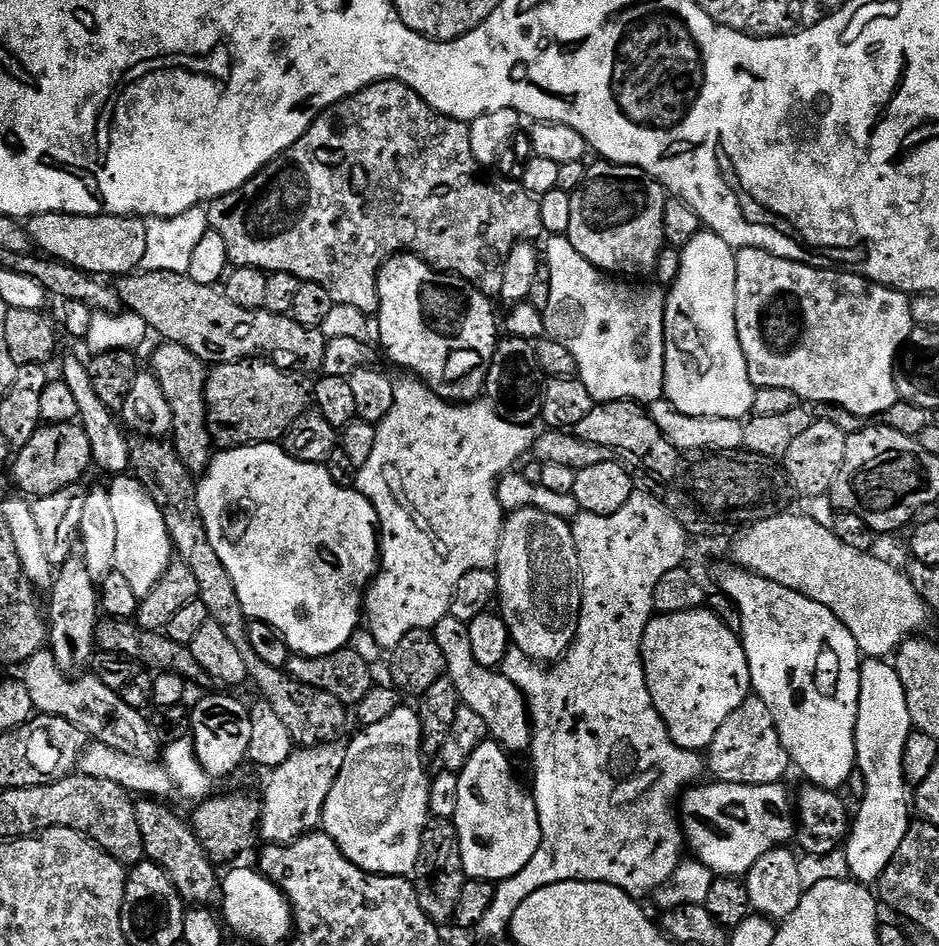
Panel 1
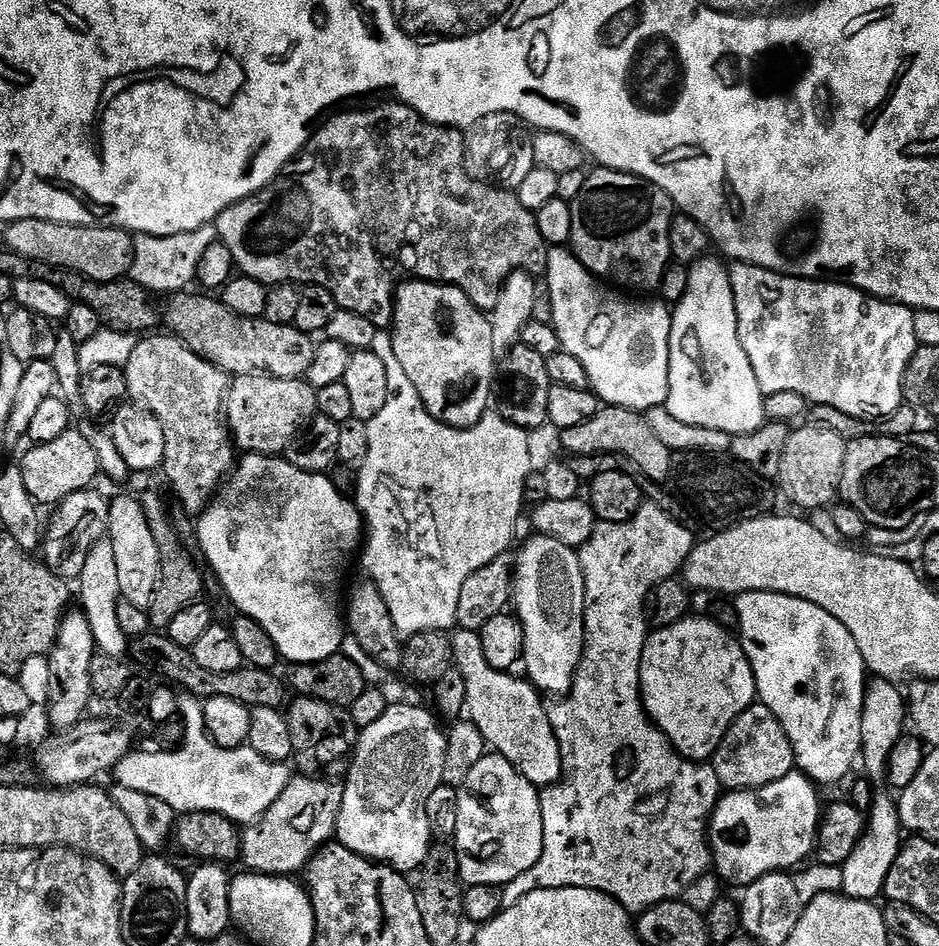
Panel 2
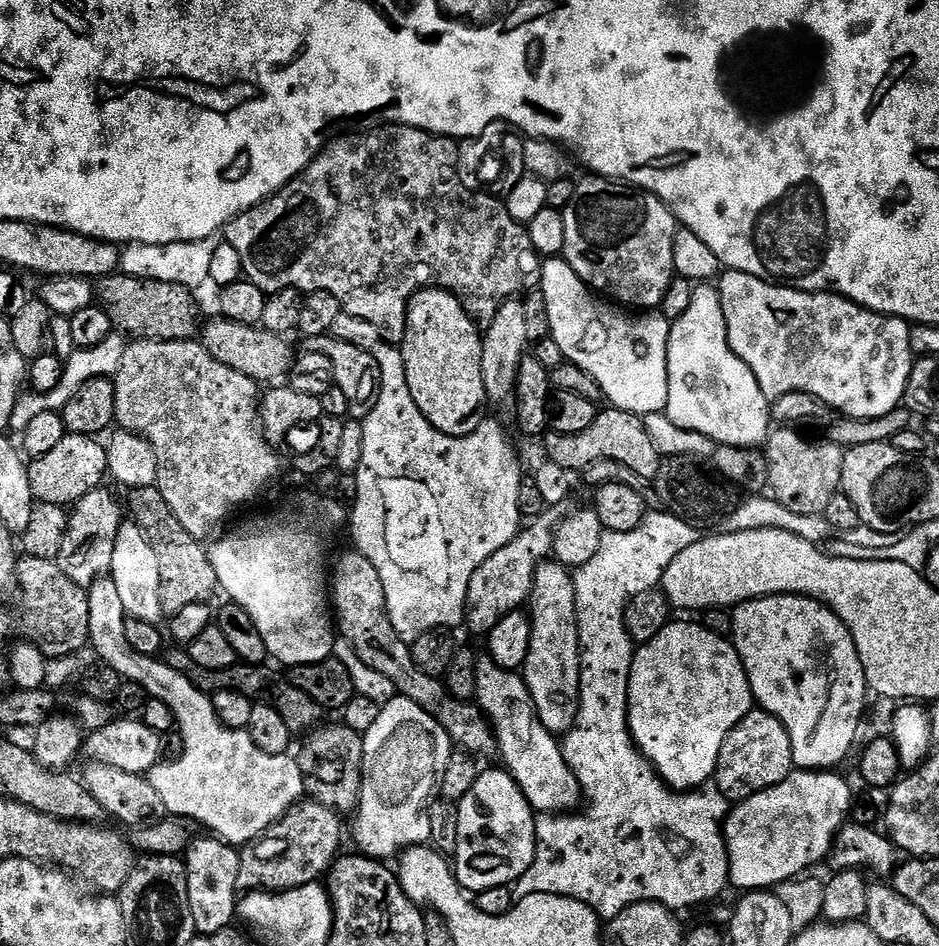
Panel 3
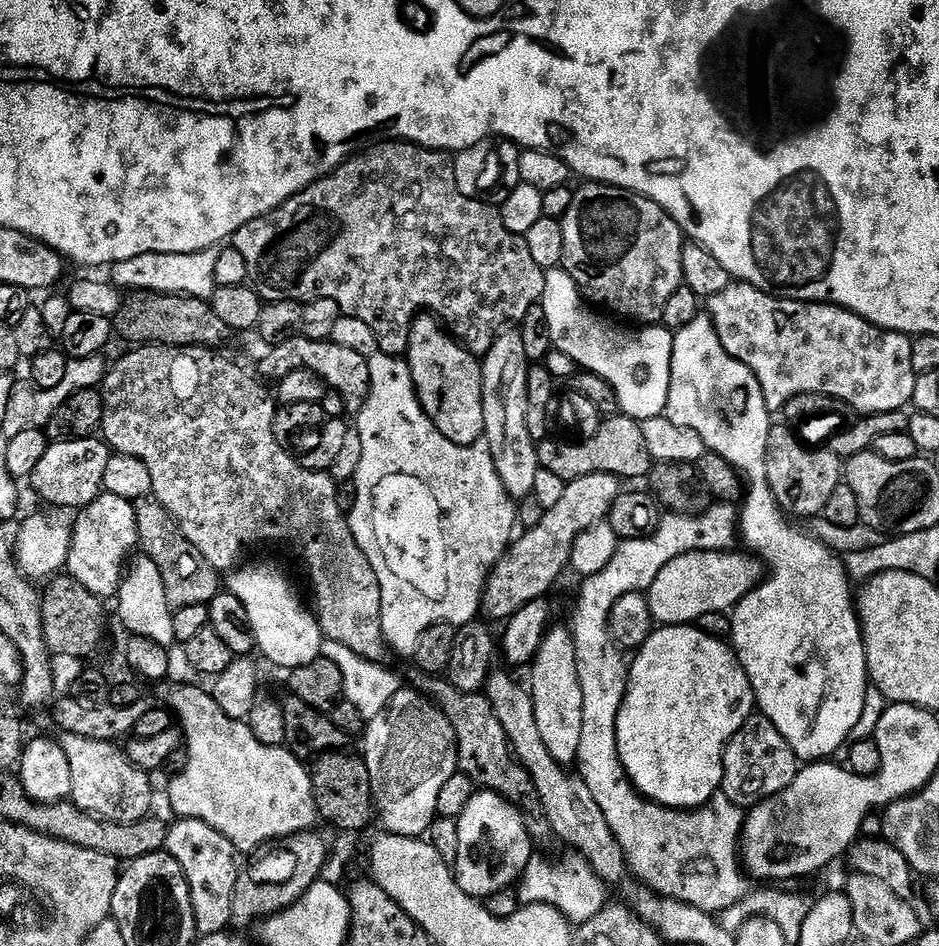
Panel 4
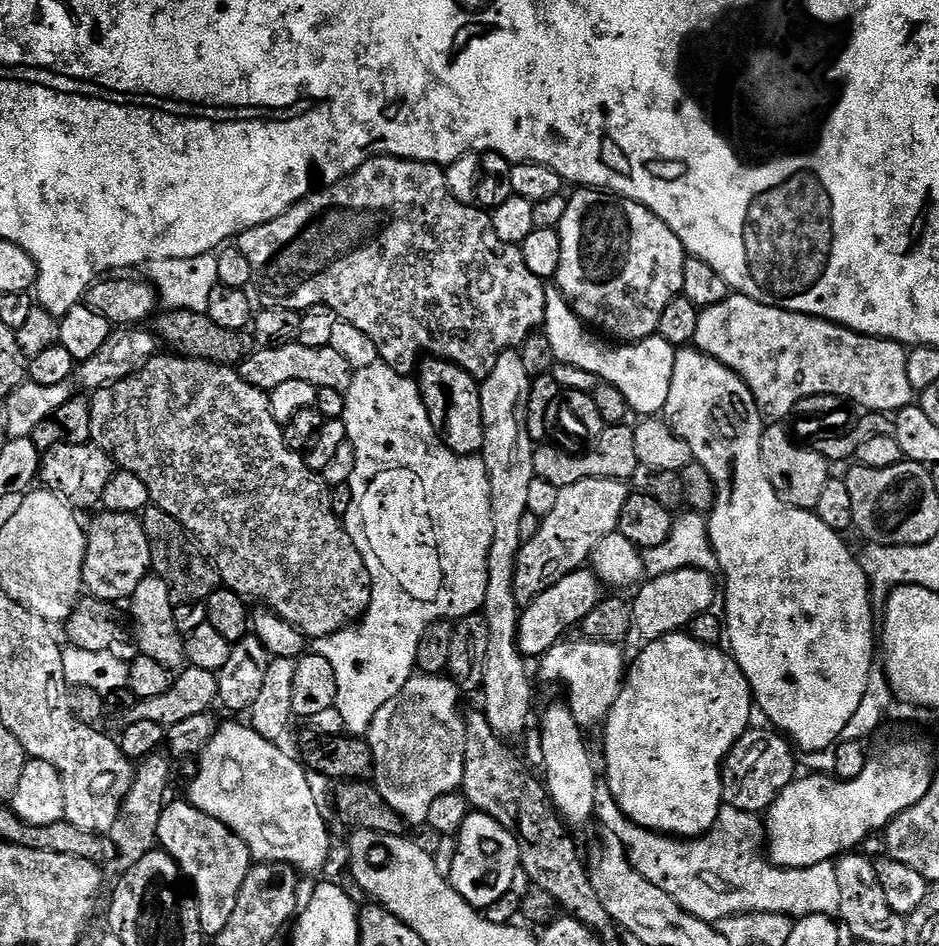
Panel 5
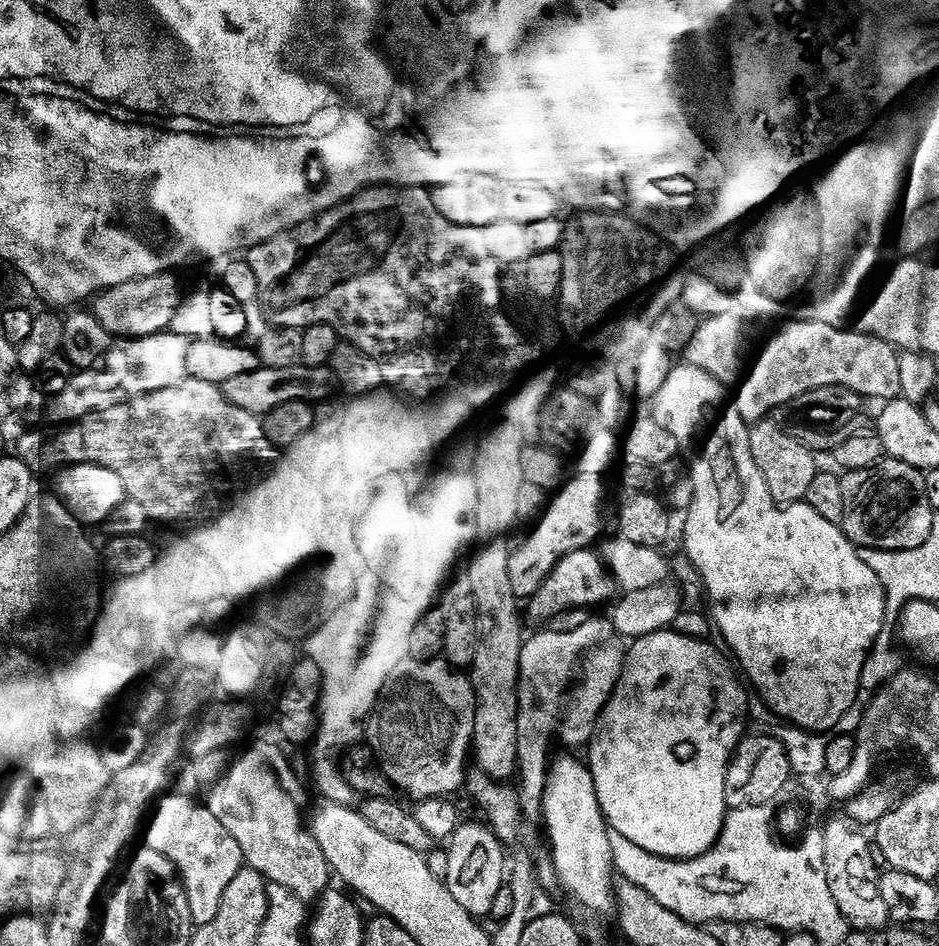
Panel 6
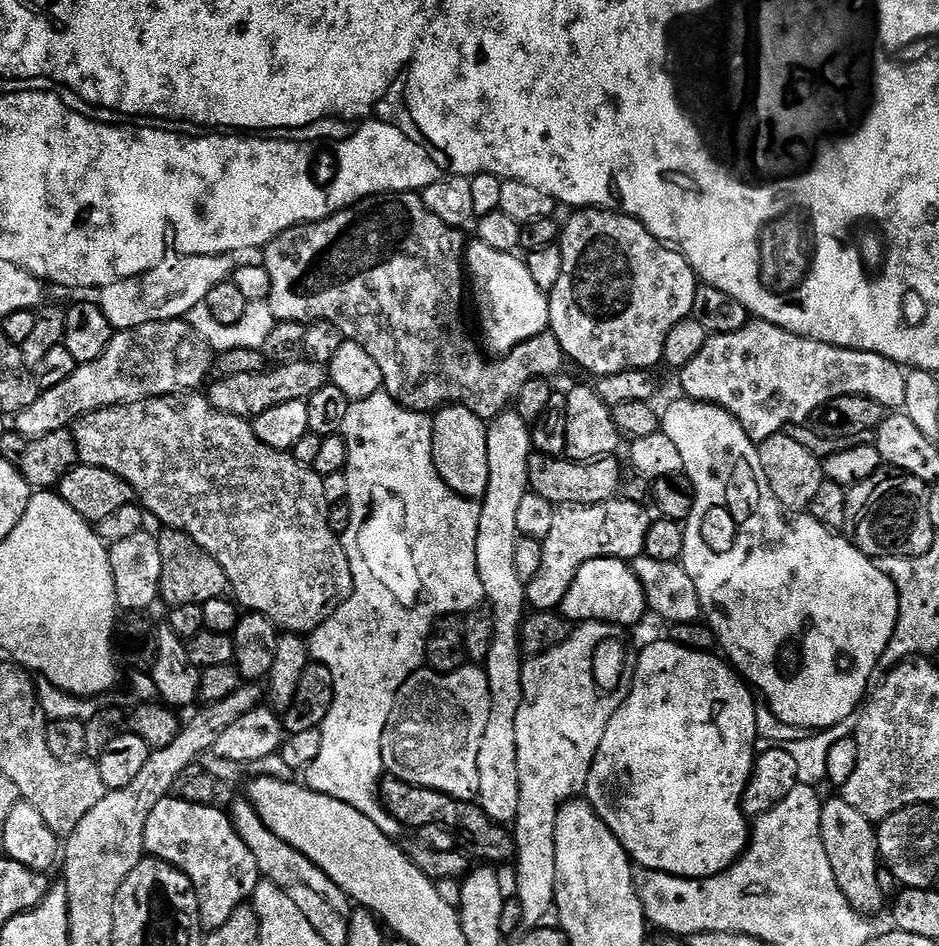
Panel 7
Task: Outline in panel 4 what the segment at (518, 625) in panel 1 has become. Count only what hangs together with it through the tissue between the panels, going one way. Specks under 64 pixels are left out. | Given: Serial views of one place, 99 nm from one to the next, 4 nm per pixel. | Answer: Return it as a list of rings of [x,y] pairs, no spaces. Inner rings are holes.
[[[549,627],[548,633],[542,638],[542,646],[538,646],[538,654],[532,660],[530,671],[534,718],[542,733],[542,742],[546,742],[546,750],[554,754],[558,763],[575,765],[578,744],[582,742],[582,682],[578,678],[578,662],[571,627]]]

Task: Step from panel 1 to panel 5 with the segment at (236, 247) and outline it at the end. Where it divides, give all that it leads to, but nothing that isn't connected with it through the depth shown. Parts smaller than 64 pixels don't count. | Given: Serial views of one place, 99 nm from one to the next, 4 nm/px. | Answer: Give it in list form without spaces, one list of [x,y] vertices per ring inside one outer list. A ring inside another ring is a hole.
[[[374,156],[362,166],[358,166],[358,170],[354,170],[345,180],[339,180],[337,184],[323,190],[313,191],[311,196],[305,196],[293,208],[286,210],[286,214],[274,218],[269,224],[240,233],[238,247],[242,254],[246,254],[246,262],[250,262],[252,284],[260,287],[261,294],[268,302],[277,308],[288,308],[301,314],[319,304],[334,310],[343,323],[362,330],[362,334],[366,334],[366,338],[374,342],[379,363],[390,366],[390,370],[400,376],[411,377],[425,356],[457,364],[477,382],[482,382],[488,377],[490,370],[494,370],[494,362],[498,362],[503,352],[520,350],[528,336],[544,326],[545,281],[530,274],[517,245],[507,244],[502,242],[502,238],[498,238],[491,215],[485,209],[455,200],[448,189],[445,169],[439,164],[415,163],[410,160],[398,160],[393,156]]]

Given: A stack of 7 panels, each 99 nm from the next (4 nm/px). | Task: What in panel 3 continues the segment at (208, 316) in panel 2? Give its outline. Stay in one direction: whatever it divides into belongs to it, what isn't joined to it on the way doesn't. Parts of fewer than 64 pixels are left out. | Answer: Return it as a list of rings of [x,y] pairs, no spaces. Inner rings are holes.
[[[215,318],[208,325],[203,325],[202,343],[206,351],[222,366],[230,366],[230,370],[238,370],[238,374],[246,374],[250,379],[263,382],[280,382],[287,377],[292,370],[294,351],[288,345],[289,341],[282,336],[270,334],[266,329],[255,324],[243,324],[242,322],[230,322],[223,318]]]

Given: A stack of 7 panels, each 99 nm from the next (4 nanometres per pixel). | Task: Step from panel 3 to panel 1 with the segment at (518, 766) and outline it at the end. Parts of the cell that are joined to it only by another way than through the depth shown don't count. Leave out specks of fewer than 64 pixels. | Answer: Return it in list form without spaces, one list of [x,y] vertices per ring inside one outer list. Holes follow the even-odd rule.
[[[443,616],[436,623],[434,635],[448,663],[447,679],[454,682],[454,690],[458,690],[461,705],[474,710],[474,714],[486,722],[488,736],[505,752],[527,753],[532,746],[532,718],[528,714],[528,702],[518,688],[499,671],[483,668],[474,662],[474,653],[470,650],[470,630],[467,624],[458,622],[458,618]]]

